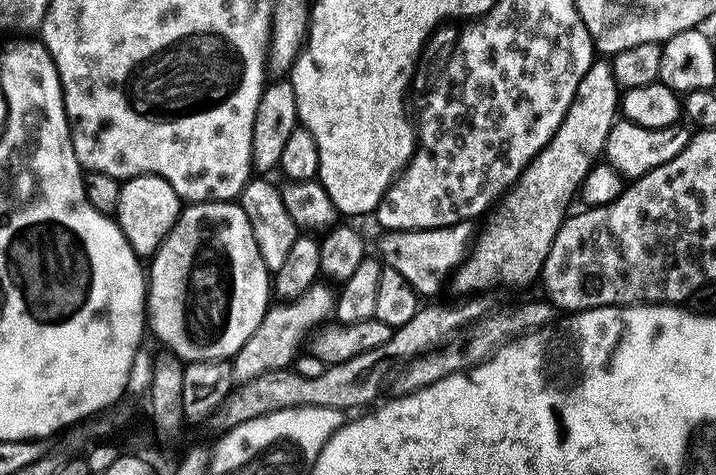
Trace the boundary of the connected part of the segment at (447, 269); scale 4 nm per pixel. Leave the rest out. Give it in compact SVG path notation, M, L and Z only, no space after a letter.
M452 224L450 229L452 232L444 232L441 228L416 228L412 232L385 231L380 240L379 259L387 267L398 270L398 274L410 282L417 297L432 296L460 267L470 248L464 243L464 228Z

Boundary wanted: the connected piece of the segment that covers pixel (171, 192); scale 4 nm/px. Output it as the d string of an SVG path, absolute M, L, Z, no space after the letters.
M151 174L127 177L120 185L120 197L114 213L116 225L122 230L126 242L141 258L151 257L164 243L169 232L177 227L182 201L180 195L166 182L166 178Z

